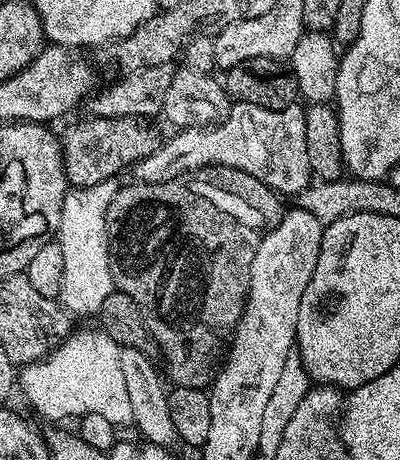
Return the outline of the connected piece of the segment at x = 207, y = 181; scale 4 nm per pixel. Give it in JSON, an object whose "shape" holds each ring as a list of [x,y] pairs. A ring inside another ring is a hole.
{"shape":[[[211,165],[204,169],[196,169],[192,173],[185,173],[176,179],[168,179],[162,183],[129,184],[123,184],[118,188],[106,212],[106,234],[110,240],[110,270],[114,276],[115,286],[121,292],[132,295],[132,299],[140,307],[140,315],[144,319],[146,329],[156,342],[156,349],[158,345],[163,359],[166,360],[165,376],[171,382],[174,380],[175,386],[183,385],[193,389],[206,389],[216,376],[216,370],[224,357],[224,350],[233,338],[234,328],[238,326],[238,320],[242,317],[246,298],[250,296],[252,259],[256,255],[258,244],[262,241],[262,234],[281,221],[284,206],[278,202],[281,201],[279,194],[275,193],[273,189],[269,189],[263,181],[244,171],[229,169],[223,165]]]}

